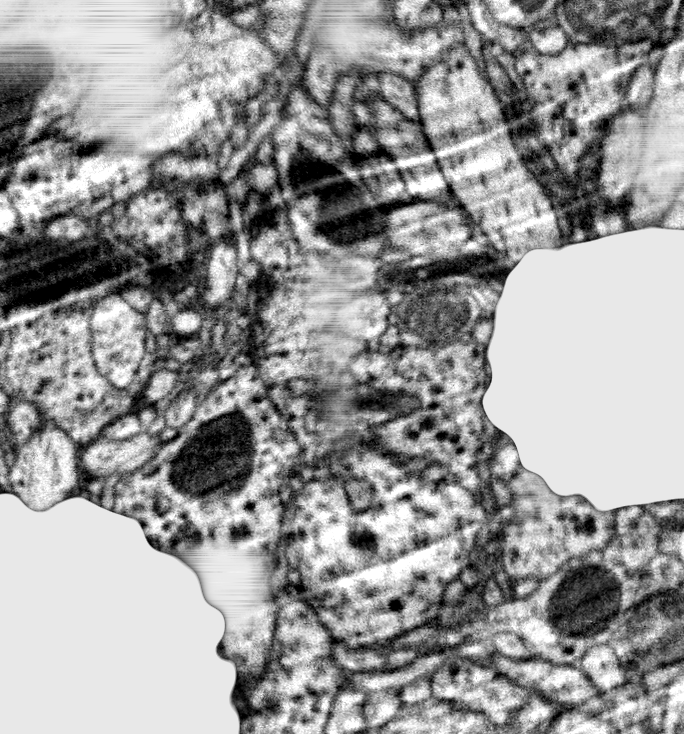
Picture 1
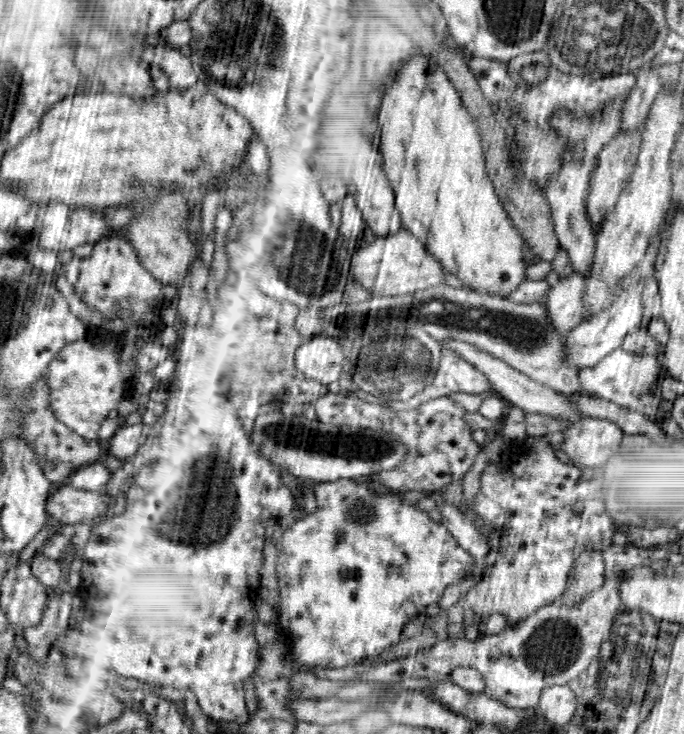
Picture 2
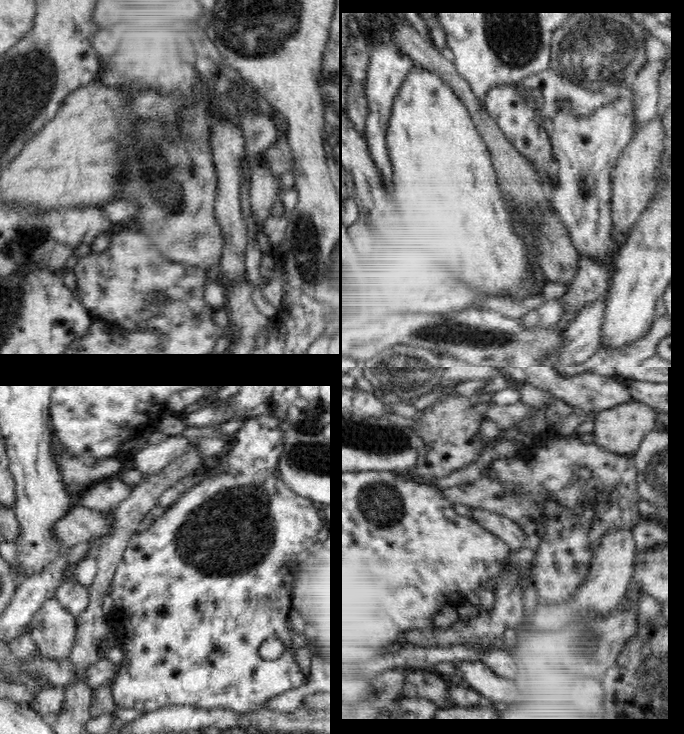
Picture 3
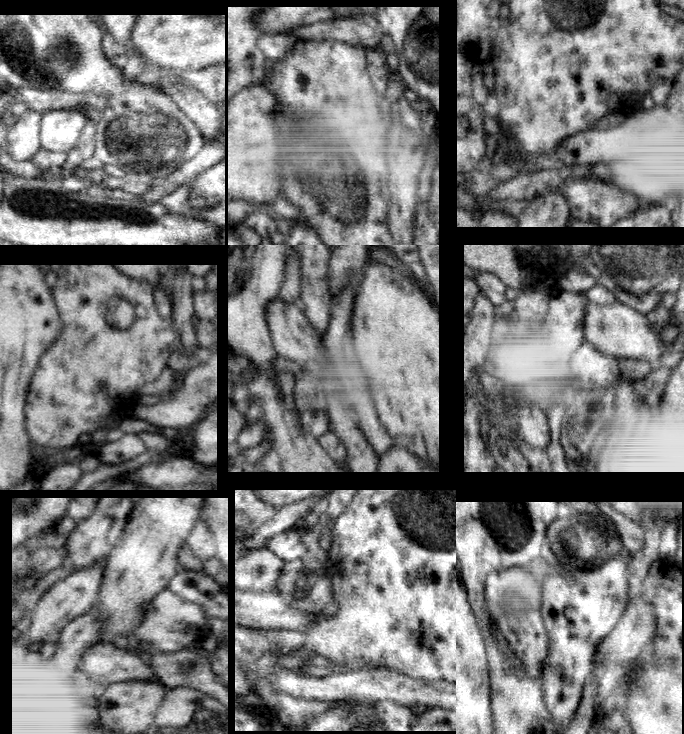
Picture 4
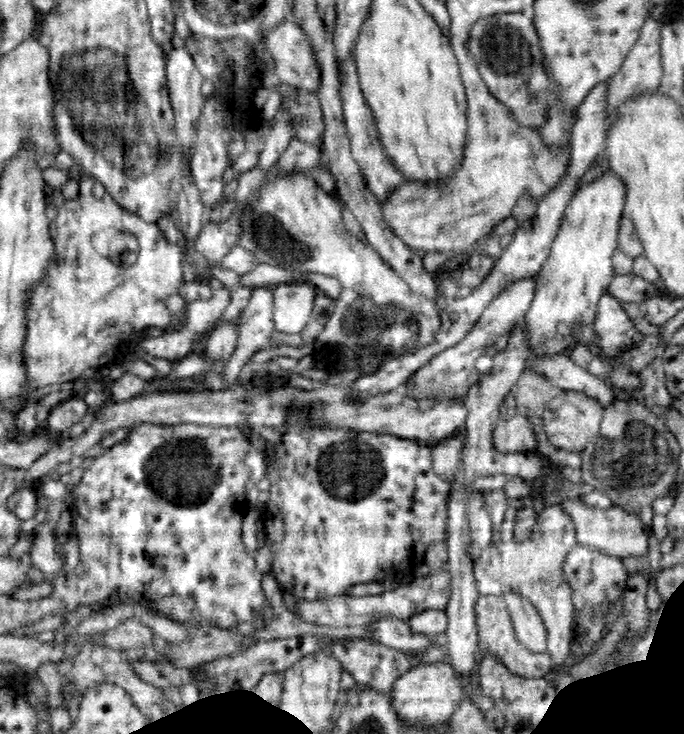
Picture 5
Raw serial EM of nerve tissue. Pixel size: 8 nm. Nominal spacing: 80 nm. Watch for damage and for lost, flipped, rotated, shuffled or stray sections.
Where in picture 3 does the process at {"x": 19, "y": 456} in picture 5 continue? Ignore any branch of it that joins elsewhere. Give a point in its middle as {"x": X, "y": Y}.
{"x": 82, "y": 524}

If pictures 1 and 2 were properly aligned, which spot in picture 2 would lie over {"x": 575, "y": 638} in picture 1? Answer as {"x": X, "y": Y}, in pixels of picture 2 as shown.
{"x": 538, "y": 683}

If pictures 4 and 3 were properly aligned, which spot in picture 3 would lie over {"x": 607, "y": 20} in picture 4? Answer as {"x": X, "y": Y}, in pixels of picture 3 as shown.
{"x": 414, "y": 523}

